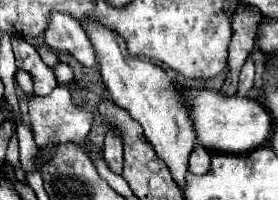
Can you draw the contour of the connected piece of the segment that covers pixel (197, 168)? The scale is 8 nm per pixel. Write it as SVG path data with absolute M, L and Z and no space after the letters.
M197 145L189 157L189 171L195 175L207 173L211 167L211 151L203 145Z

